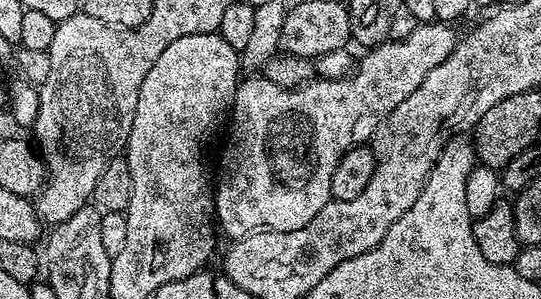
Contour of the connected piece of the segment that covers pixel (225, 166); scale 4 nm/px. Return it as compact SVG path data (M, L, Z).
M448 23L417 24L416 29L410 31L410 35L406 35L406 39L382 43L367 50L363 54L365 57L361 61L359 58L358 64L347 75L313 79L304 85L297 85L294 89L280 89L278 83L270 83L262 75L245 76L237 84L236 93L232 97L230 106L232 122L228 125L228 138L224 141L224 150L220 153L220 170L217 173L215 170L214 173L214 217L218 222L219 232L223 236L225 233L228 239L239 239L250 233L266 229L298 231L302 227L306 227L306 223L310 223L310 219L314 219L314 215L318 215L318 211L322 211L322 207L326 207L326 203L332 200L330 179L334 177L334 167L338 165L338 159L342 159L342 155L346 151L350 151L353 145L371 142L372 137L376 134L376 128L390 115L390 111L394 111L394 107L398 107L398 103L402 103L402 99L406 99L411 93L418 91L422 79L426 79L426 75L430 75L430 71L434 71L434 67L438 67L438 63L445 61L454 52L458 44L458 36L456 37L452 28L453 26Z

